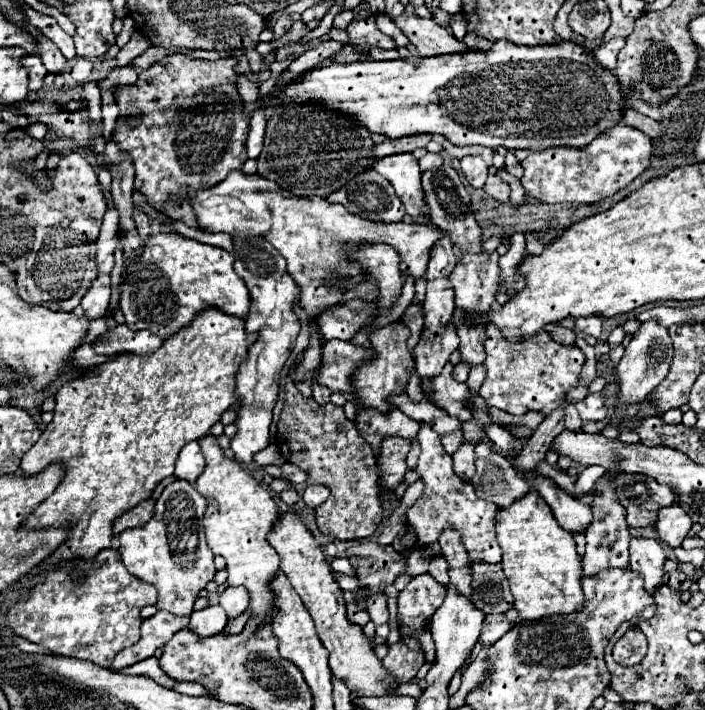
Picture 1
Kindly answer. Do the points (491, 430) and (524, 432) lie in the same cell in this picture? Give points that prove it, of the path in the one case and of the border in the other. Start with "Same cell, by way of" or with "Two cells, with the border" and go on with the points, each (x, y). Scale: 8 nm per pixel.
Two cells, with the border (497, 424), (508, 429), (508, 431), (510, 431), (510, 433), (512, 433), (512, 435), (515, 435), (518, 439), (527, 440)

